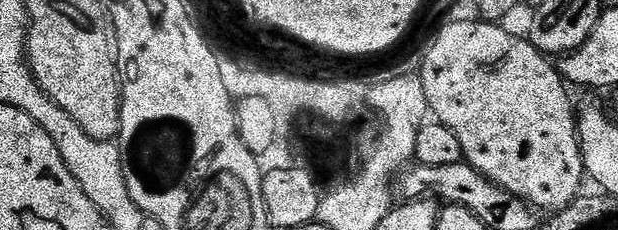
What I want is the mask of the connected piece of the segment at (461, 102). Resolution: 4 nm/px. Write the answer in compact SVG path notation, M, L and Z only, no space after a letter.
M474 18L475 20L455 20L452 24L447 24L435 37L431 40L431 45L427 48L427 53L421 56L422 68L417 75L423 84L425 90L425 98L430 115L436 121L445 126L449 126L449 130L453 130L453 134L457 134L457 142L461 142L461 150L463 158L471 167L476 168L482 176L489 178L499 188L509 190L509 194L513 194L518 200L524 200L526 204L531 205L536 210L542 210L544 213L554 214L560 212L563 208L568 208L576 196L580 195L579 188L585 181L585 173L583 170L583 155L579 149L579 130L577 127L577 112L573 107L571 109L571 96L568 85L559 74L558 67L554 63L550 64L548 57L544 53L538 52L532 46L530 39L514 36L511 32L506 32L503 26L495 22L488 22L482 18Z

